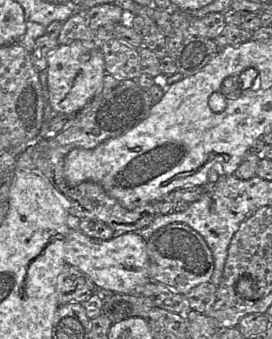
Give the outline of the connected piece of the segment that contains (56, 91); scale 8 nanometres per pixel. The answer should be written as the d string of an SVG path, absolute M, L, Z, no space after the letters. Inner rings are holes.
M80 40L59 45L48 55L47 65L48 104L56 114L77 114L101 90L107 74L101 50Z

